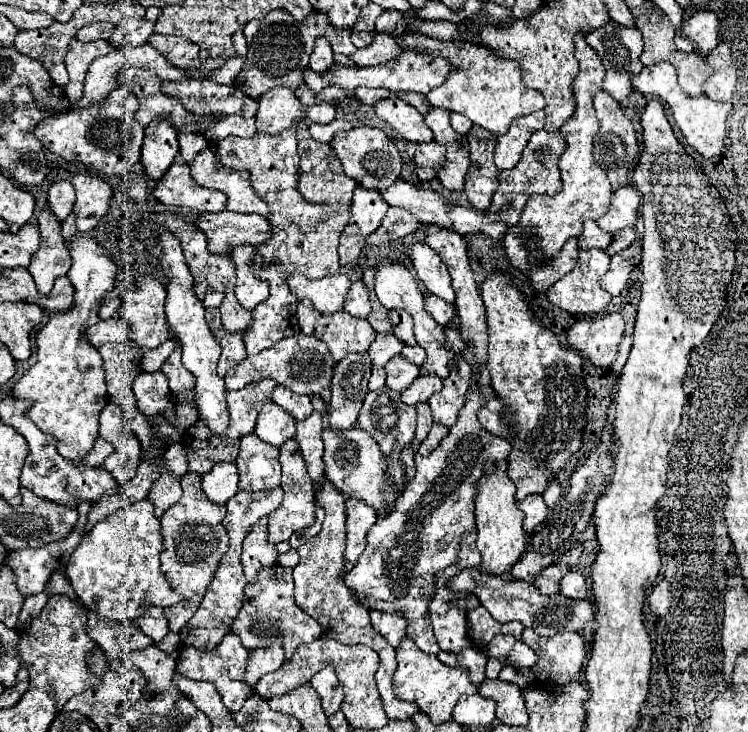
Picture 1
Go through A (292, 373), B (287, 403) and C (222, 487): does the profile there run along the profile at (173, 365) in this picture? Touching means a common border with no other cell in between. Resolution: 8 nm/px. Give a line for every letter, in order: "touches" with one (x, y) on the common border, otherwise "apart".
A: apart
B: apart
C: apart

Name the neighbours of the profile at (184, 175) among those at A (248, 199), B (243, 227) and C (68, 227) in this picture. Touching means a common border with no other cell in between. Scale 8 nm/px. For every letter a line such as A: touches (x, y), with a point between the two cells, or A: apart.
A: touches (208, 187)
B: touches (212, 211)
C: apart

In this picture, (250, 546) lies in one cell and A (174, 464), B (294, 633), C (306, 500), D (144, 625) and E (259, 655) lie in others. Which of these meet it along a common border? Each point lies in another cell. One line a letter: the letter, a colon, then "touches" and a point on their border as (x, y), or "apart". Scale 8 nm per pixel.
A: apart
B: touches (261, 569)
C: touches (267, 533)
D: apart
E: apart

